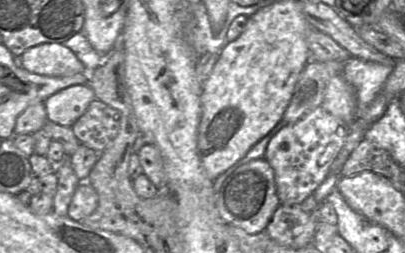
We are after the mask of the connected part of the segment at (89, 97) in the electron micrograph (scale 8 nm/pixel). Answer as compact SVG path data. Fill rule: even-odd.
M89 84L71 85L44 101L47 120L72 127L95 99L95 93Z

